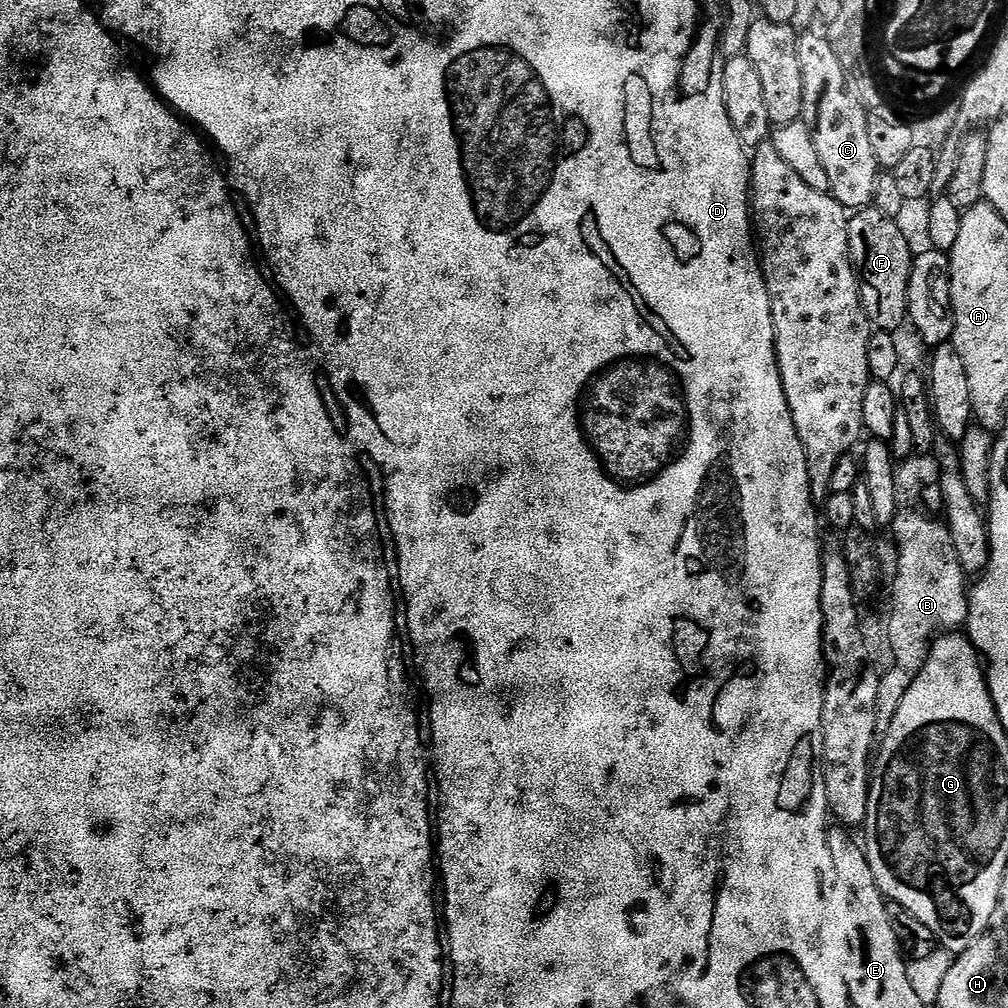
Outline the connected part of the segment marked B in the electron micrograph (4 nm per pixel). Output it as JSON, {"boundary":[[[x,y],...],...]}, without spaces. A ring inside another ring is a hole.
{"boundary":[[[916,510],[909,511],[908,520],[912,525],[909,528],[900,528],[896,532],[896,552],[900,557],[896,560],[896,577],[892,580],[892,613],[888,616],[888,644],[892,647],[892,669],[887,673],[886,671],[880,677],[880,685],[878,686],[878,702],[876,703],[876,726],[877,729],[887,729],[888,723],[894,718],[894,714],[898,710],[898,706],[902,702],[902,698],[906,698],[906,690],[910,690],[910,686],[914,682],[914,678],[922,670],[922,666],[926,662],[928,657],[928,649],[932,646],[932,641],[937,636],[947,633],[949,630],[959,629],[961,626],[968,623],[968,593],[969,589],[964,588],[964,580],[966,580],[966,573],[962,570],[962,566],[958,562],[958,558],[955,556],[954,542],[950,538],[947,527],[943,523],[932,524],[928,528],[928,524],[924,521],[925,513],[923,511],[914,512]]]}

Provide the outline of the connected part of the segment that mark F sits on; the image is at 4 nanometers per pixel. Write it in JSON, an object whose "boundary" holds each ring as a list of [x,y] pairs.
{"boundary":[[[874,206],[859,209],[848,222],[848,257],[860,282],[868,323],[873,329],[893,334],[899,333],[899,328],[908,320],[908,283],[914,259],[914,251],[908,245],[903,230],[896,224],[899,223],[893,217],[882,214]]]}

